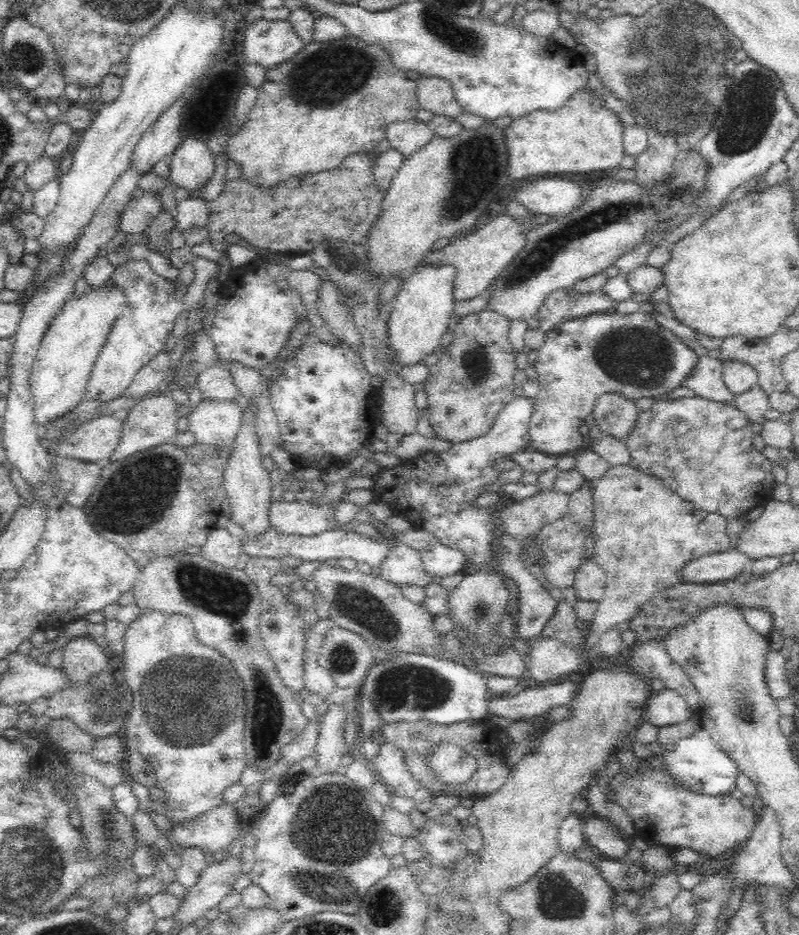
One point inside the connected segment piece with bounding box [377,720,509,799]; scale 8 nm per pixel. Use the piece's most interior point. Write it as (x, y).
(417, 740)

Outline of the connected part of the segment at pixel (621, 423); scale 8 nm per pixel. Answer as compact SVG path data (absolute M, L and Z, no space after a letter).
M606 392L598 396L593 409L602 433L622 439L633 430L639 416L635 400L620 392Z

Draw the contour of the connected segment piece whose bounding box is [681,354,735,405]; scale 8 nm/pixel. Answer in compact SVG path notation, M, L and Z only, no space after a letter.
M712 355L698 356L696 364L681 380L681 385L693 390L696 395L713 402L728 402L734 405L735 397L730 394L722 380L723 363Z

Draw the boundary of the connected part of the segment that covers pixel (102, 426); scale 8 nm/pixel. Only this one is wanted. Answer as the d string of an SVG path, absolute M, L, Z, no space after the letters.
M102 414L80 425L61 443L50 445L42 435L39 443L49 454L84 459L104 466L121 441L122 426L122 420L116 416Z

